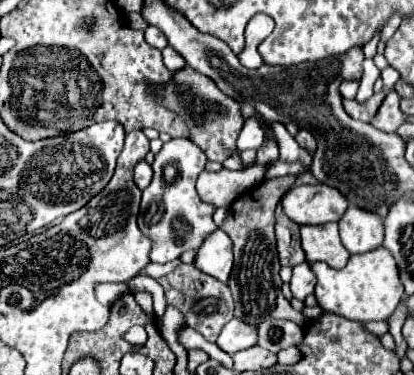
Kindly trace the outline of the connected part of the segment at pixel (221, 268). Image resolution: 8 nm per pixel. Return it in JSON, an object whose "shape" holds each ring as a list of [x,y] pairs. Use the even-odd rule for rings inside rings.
{"shape":[[[223,230],[213,232],[201,244],[201,248],[197,252],[195,266],[201,272],[211,274],[213,278],[217,278],[217,280],[227,284],[229,274],[233,270],[233,244],[231,244],[231,238]]]}

